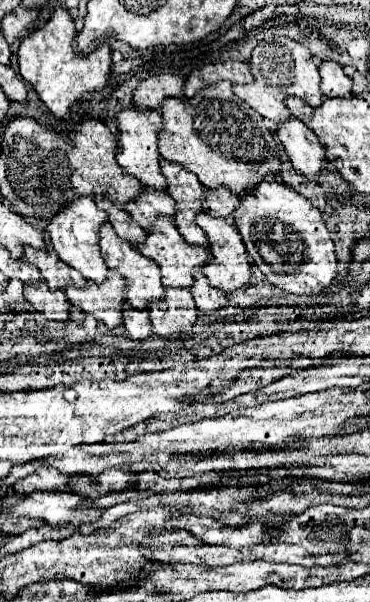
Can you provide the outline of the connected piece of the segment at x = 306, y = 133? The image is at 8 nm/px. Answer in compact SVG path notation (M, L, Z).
M290 117L288 123L278 125L276 135L300 175L308 179L320 175L320 171L328 163L328 149L320 143L320 139L316 139L316 133L312 129L308 129L296 117Z

